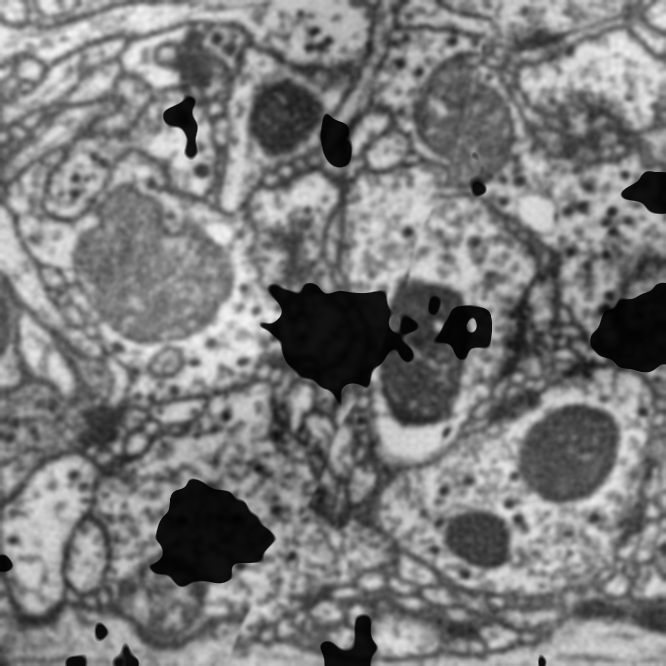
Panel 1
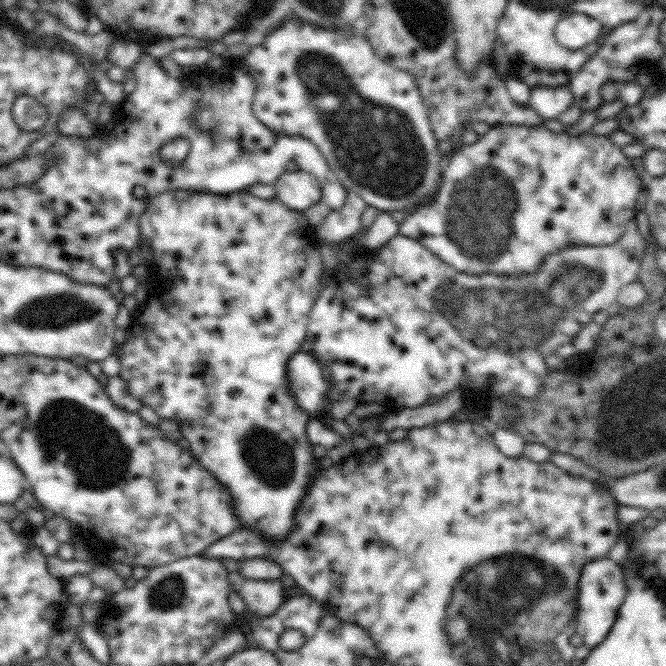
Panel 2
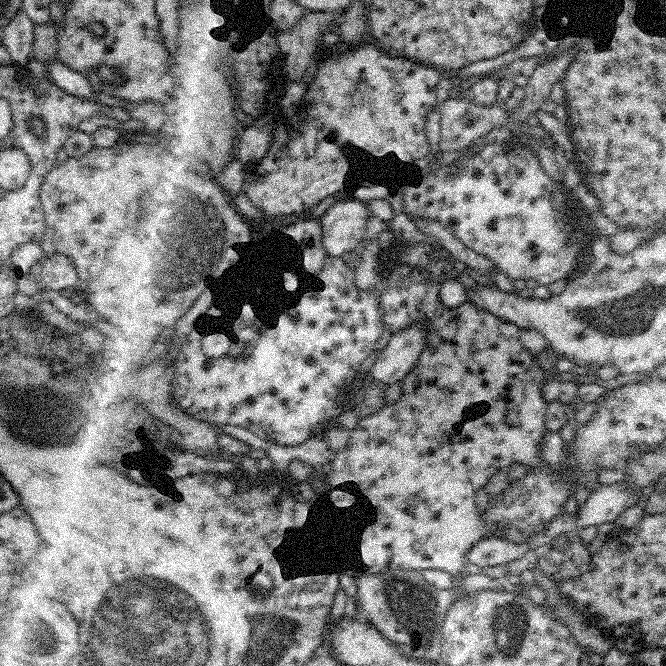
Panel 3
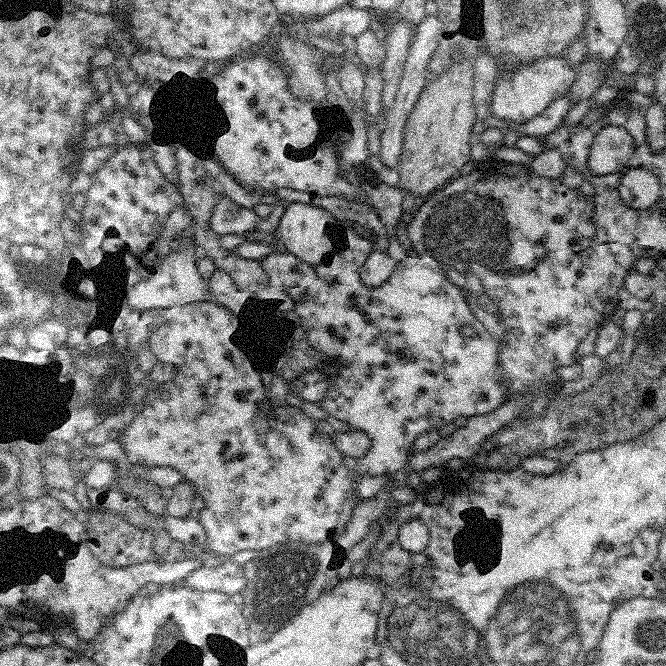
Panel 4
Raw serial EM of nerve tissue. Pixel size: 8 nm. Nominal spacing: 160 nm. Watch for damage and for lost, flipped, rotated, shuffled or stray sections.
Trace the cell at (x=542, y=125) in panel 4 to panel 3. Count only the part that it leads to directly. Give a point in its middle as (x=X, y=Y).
(x=71, y=82)

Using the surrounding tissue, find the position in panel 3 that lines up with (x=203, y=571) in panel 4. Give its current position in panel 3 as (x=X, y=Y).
(x=478, y=586)

